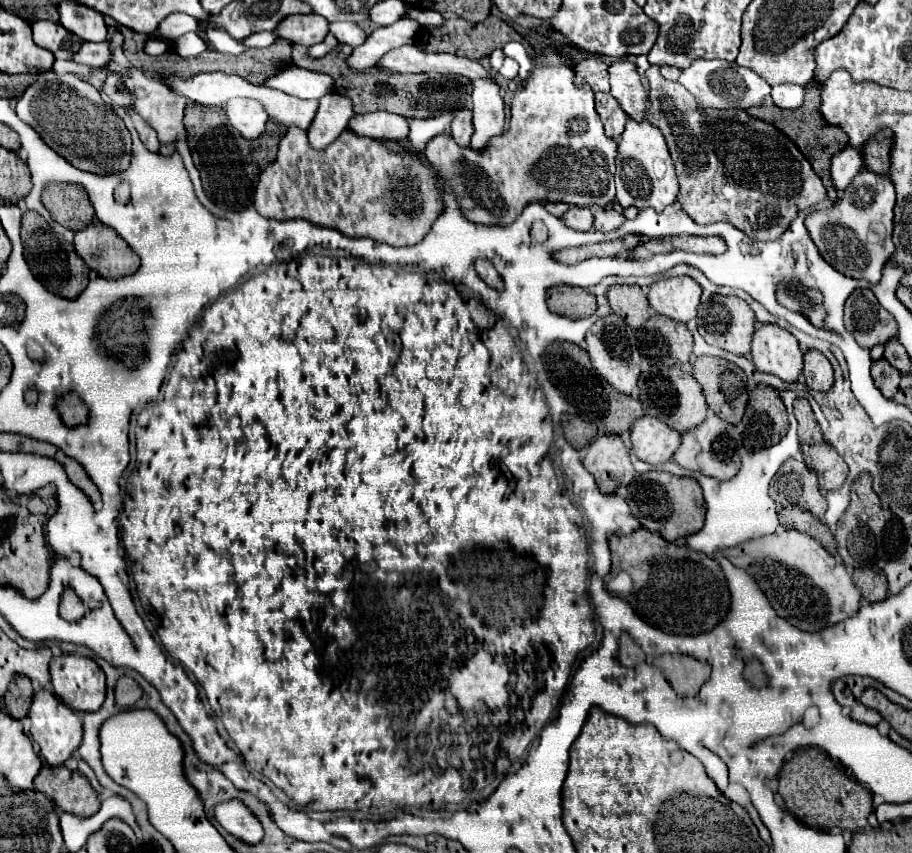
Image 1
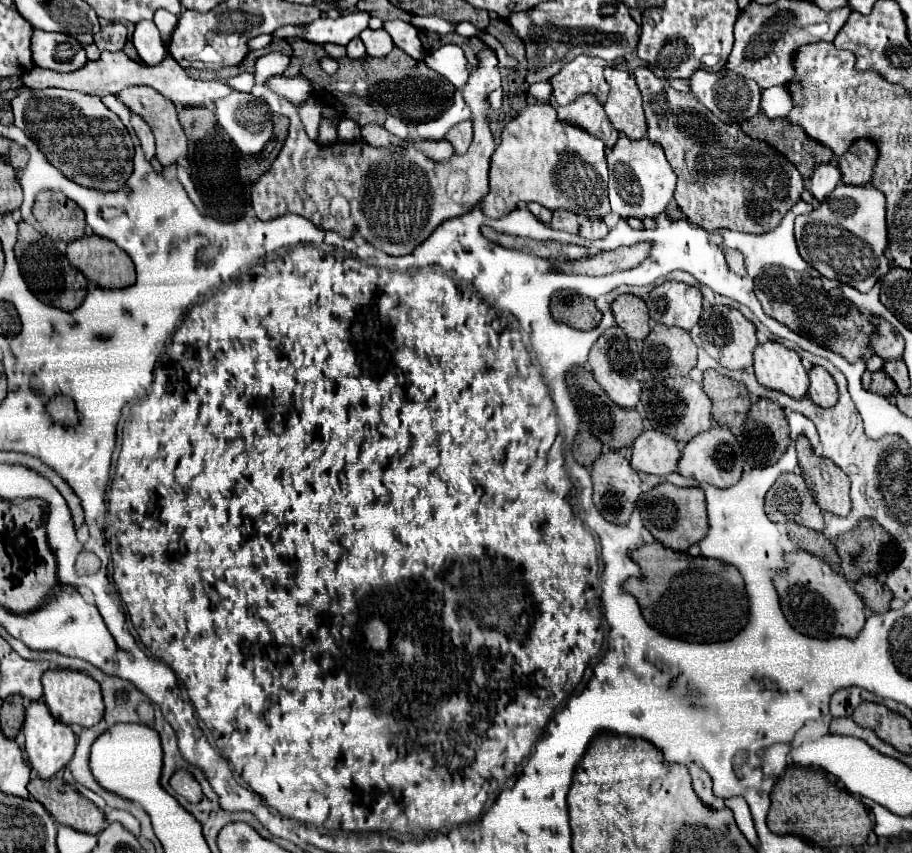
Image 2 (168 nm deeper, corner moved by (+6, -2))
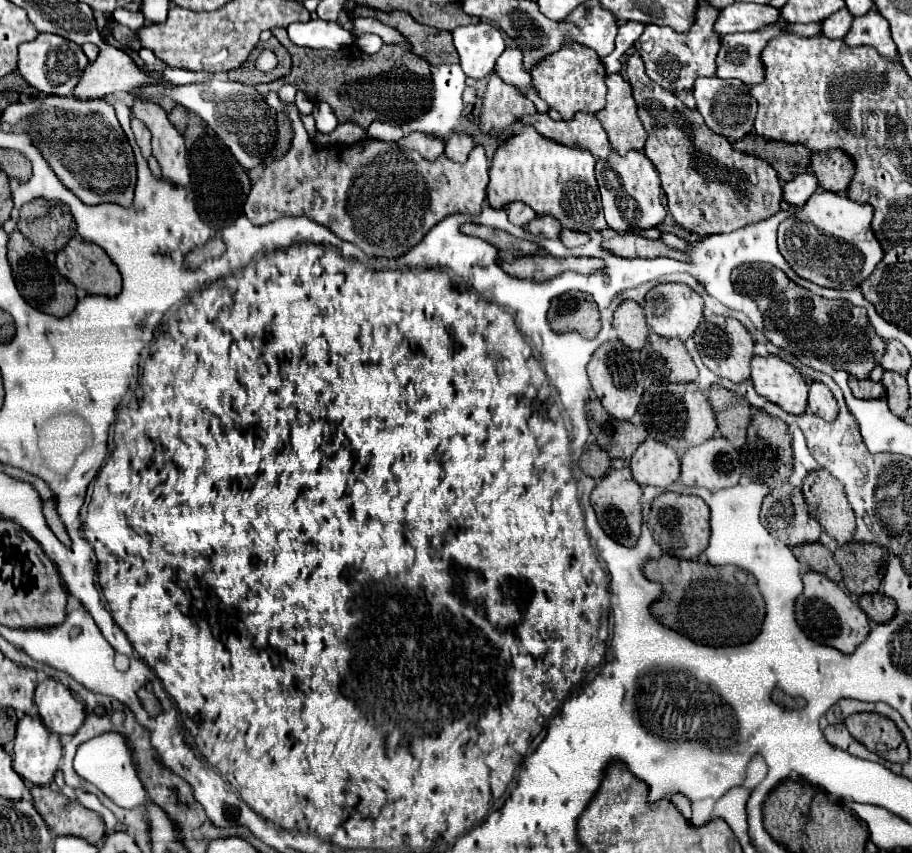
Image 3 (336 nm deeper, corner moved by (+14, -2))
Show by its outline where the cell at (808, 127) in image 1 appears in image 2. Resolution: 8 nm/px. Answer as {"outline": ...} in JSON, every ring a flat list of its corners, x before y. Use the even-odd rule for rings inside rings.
{"outline":[[758,112,758,116,752,116,750,120,744,120,742,124,742,130,748,134,748,136,752,136,752,138,758,138,758,140,764,140,764,142,768,142,770,146,774,146,774,148,778,148,778,152,782,152,796,168,798,168,798,172,808,180,812,174,814,174,814,168,818,166,818,164,826,164,826,162,830,162,832,158,834,158,834,152,828,148,828,146,824,146,824,144,820,144,818,140,812,140,804,130,802,130,802,126,796,126,796,124,792,124,790,120,786,120,786,118,768,118,764,112]]}

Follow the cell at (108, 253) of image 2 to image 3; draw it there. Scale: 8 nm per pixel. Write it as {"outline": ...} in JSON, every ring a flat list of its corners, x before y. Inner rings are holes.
{"outline":[[72,238,66,248,56,252,58,272,70,280,74,286,86,290,88,294,118,296,122,288,122,278,108,254,80,238]]}

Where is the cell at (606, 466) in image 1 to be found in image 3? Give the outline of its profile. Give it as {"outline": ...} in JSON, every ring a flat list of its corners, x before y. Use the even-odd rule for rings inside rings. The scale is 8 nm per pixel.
{"outline":[[610,468,610,472,602,480,598,480,590,496,590,502,592,502,592,508,596,510,602,530,612,540,628,548,632,548,638,542,640,528,642,528,642,488,634,482,630,468,624,468,624,470]]}

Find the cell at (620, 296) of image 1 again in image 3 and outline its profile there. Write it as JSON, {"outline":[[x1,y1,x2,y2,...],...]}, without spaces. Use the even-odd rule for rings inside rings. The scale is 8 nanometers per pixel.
{"outline":[[624,300,618,306,618,310,614,312,614,330,616,330,618,338,630,350,640,350,648,338,648,328,646,328,646,318,644,318,642,306,638,302]]}

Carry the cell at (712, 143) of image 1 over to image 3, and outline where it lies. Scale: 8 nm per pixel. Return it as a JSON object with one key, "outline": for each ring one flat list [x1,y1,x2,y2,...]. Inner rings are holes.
{"outline":[[638,52,628,58,626,72,638,104,638,116,648,132,644,154,658,170,668,208,680,226,700,236,710,236,760,222,780,210,782,184,766,160,742,154,724,136,710,132,698,110,688,110,678,96,646,76]]}

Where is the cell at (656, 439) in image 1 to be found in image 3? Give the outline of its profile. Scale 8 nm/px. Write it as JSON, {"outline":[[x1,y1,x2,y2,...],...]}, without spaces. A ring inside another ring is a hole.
{"outline":[[648,438,638,446,630,460,630,470,640,486,668,488,680,476,678,454,666,444]]}

